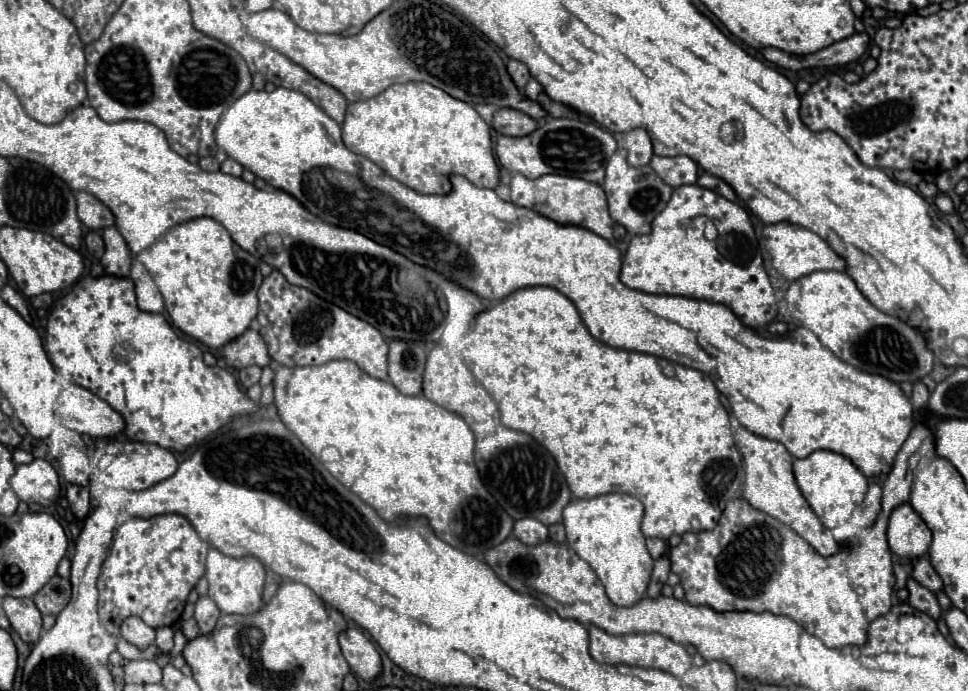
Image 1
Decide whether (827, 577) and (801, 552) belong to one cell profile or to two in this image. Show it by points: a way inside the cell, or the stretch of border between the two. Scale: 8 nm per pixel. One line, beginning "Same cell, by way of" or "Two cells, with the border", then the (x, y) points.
Same cell, by way of (812, 583)

